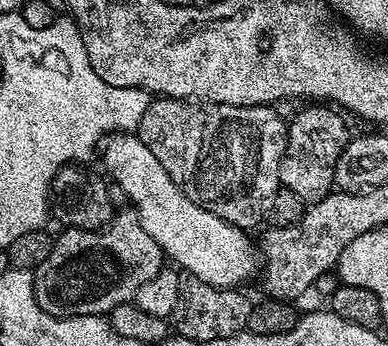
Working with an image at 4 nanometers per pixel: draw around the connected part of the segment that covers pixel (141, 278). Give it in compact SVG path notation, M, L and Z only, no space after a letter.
M132 208L119 209L108 228L66 228L61 233L59 238L53 239L48 256L44 256L44 264L33 271L36 304L53 318L109 315L112 308L134 302L140 286L164 269L160 244L144 232L138 214Z

